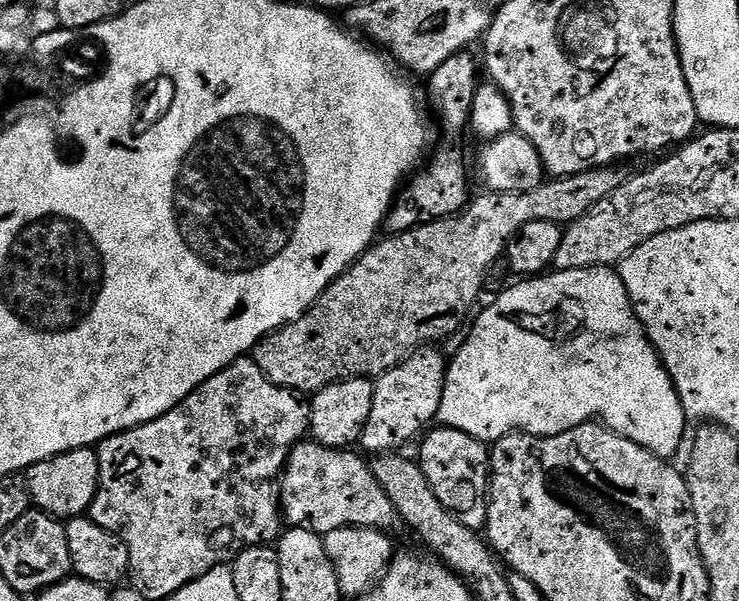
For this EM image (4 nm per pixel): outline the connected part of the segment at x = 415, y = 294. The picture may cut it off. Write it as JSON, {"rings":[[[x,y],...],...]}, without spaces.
{"rings":[[[609,166],[606,168],[595,168],[590,172],[578,172],[574,176],[566,176],[563,178],[552,178],[543,184],[539,184],[534,190],[529,192],[497,192],[495,194],[487,194],[488,196],[480,196],[471,201],[468,207],[464,209],[459,216],[451,216],[450,218],[442,218],[435,220],[429,224],[423,224],[417,228],[411,228],[405,232],[397,232],[395,234],[385,235],[383,238],[377,239],[372,247],[367,252],[362,253],[356,260],[356,263],[351,264],[344,273],[333,284],[329,286],[314,302],[314,306],[309,312],[303,312],[298,319],[289,324],[285,324],[276,332],[269,332],[268,335],[261,338],[257,342],[256,347],[250,353],[250,359],[258,366],[258,370],[262,370],[262,374],[266,374],[266,378],[270,378],[270,382],[274,382],[283,388],[289,388],[292,392],[301,394],[315,394],[328,384],[333,384],[339,380],[353,380],[354,378],[378,378],[383,372],[389,372],[394,366],[398,366],[408,356],[412,356],[419,348],[425,345],[432,346],[436,340],[444,340],[447,336],[452,336],[460,327],[465,327],[464,319],[468,316],[468,311],[476,304],[476,299],[480,296],[480,291],[484,288],[484,279],[488,276],[488,271],[496,264],[496,259],[503,257],[508,250],[508,243],[518,234],[518,230],[522,230],[522,226],[526,226],[526,222],[534,222],[541,220],[542,222],[554,222],[561,226],[573,224],[578,218],[582,218],[591,208],[598,206],[598,202],[602,202],[602,198],[610,198],[610,194],[614,194],[614,190],[618,190],[618,186],[622,186],[628,181],[630,172],[624,166]]]}

